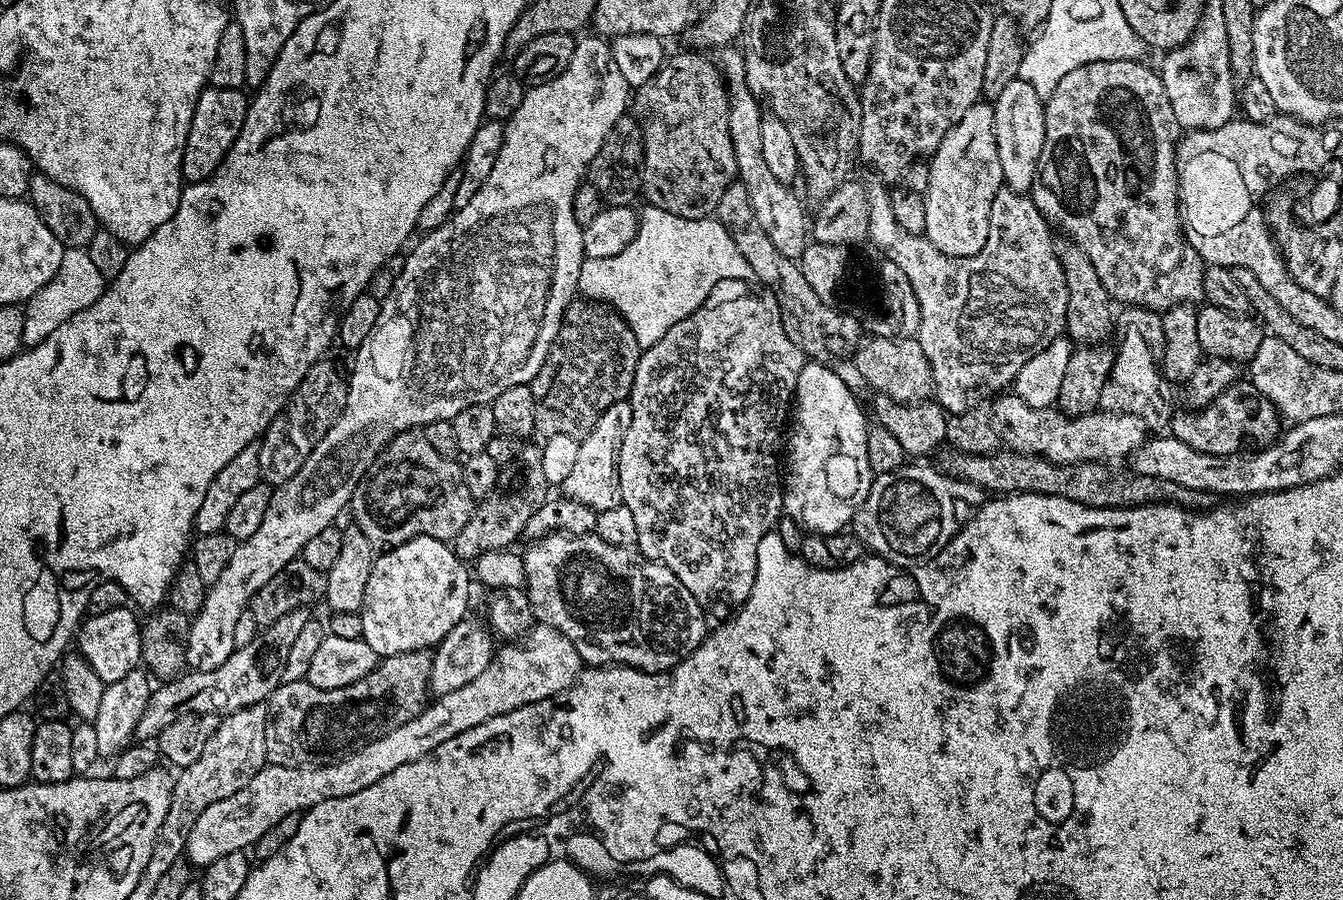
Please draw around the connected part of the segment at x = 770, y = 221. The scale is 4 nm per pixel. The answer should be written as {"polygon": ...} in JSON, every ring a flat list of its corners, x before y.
{"polygon":[[725,46,719,49,718,56,720,56,718,67,723,75,728,94,728,129,730,130,730,142,734,148,736,175,739,183,744,184,748,191,755,227,760,228,786,258,799,261,800,255,804,253,806,241,809,239,810,228,806,223,806,216,804,220,804,208,800,205,799,198,791,192,793,189,787,184,778,182,778,178,774,178,774,173,766,167,766,161,762,159,762,122,760,121,762,104,746,86,744,56,736,46]]}

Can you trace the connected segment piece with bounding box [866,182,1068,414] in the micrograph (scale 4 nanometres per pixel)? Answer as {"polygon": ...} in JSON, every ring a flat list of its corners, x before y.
{"polygon":[[875,183,866,188,868,240,880,248,896,252,889,252,890,258,902,266,902,274,906,274,906,278,910,278,910,286,914,286,920,311,915,339,920,341,922,354,926,354,930,364,934,400,948,414,967,412,970,408,968,395,975,388,1007,389,1004,387,1015,381,1022,366,1043,348,1049,337,1065,327,1068,291,1062,266,1056,257,1054,236,1048,233,1050,225,1031,195,1012,192,1005,186,996,193,990,210,990,234,986,238,986,246,973,256,947,256,938,250,938,246,931,244,927,236,910,234,894,222,889,189,883,183]]}

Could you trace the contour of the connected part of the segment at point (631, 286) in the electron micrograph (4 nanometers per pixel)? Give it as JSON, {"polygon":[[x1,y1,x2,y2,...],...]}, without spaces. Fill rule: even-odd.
{"polygon":[[651,206,640,208,638,215,637,233,624,250,610,258,585,259,578,274,578,292,585,300,598,300,615,308,628,323,630,330,634,330,634,338,640,343,641,349,646,349,654,346,654,342,658,342,658,338,662,338,670,326,705,307,709,299,707,296,715,290,716,284,723,280,749,279,752,267,738,251,735,235,715,218,682,218,678,214,670,214]]}

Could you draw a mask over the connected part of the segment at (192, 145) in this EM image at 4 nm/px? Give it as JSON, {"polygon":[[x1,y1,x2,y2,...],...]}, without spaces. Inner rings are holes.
{"polygon":[[209,86,198,98,180,167,181,177,188,184,211,180,217,166,227,156,230,146,234,146,234,138,238,138,238,130,242,130,242,122,246,118,250,103,249,97,247,95,244,97,244,94,239,88]]}

